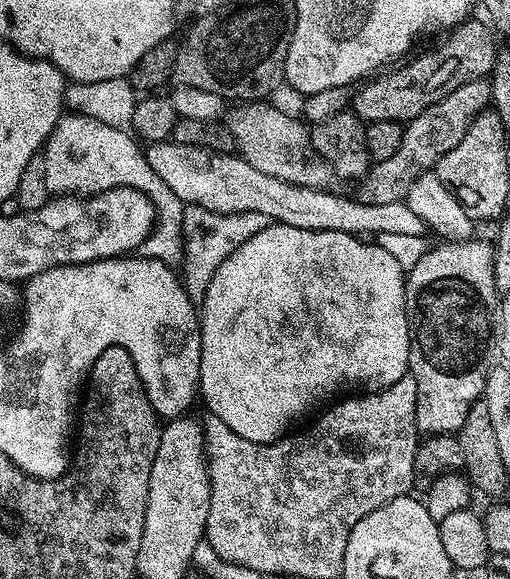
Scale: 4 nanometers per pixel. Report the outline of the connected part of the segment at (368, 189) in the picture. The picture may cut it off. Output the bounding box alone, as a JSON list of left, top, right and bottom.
[357,78,491,204]

